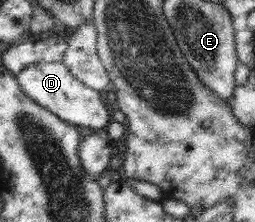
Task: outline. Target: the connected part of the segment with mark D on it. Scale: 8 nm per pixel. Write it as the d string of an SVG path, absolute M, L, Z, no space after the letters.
M63 62L34 63L24 67L17 75L17 81L26 97L34 100L66 123L103 132L113 120L112 111L105 103L104 94L85 84L69 71Z

